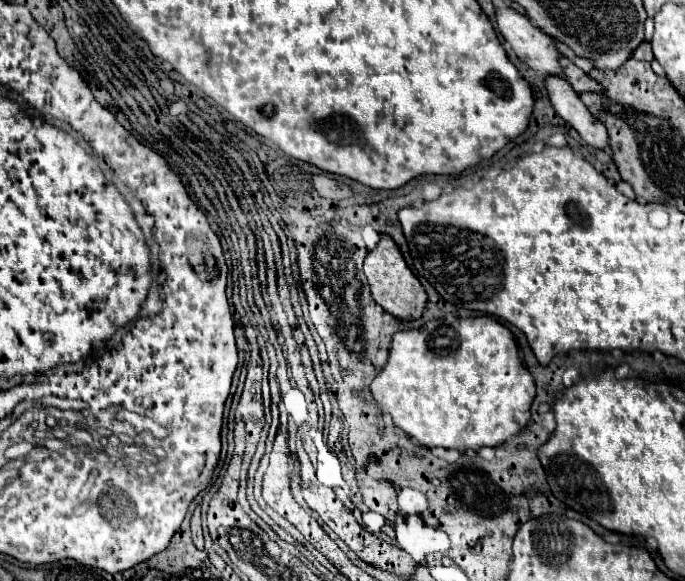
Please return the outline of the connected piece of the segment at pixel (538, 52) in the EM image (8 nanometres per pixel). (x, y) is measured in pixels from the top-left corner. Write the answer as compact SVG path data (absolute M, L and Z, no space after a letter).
M496 8L496 24L504 40L512 46L516 56L542 76L564 76L558 64L560 52L554 48L552 38L534 28L530 20L514 8Z

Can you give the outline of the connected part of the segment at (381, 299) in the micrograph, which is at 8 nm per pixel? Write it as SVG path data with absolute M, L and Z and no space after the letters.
M380 234L380 242L374 250L368 252L364 260L364 274L372 288L372 298L376 304L380 304L388 314L402 318L402 320L418 320L426 308L426 292L418 278L410 272L406 266L398 246L388 234Z

